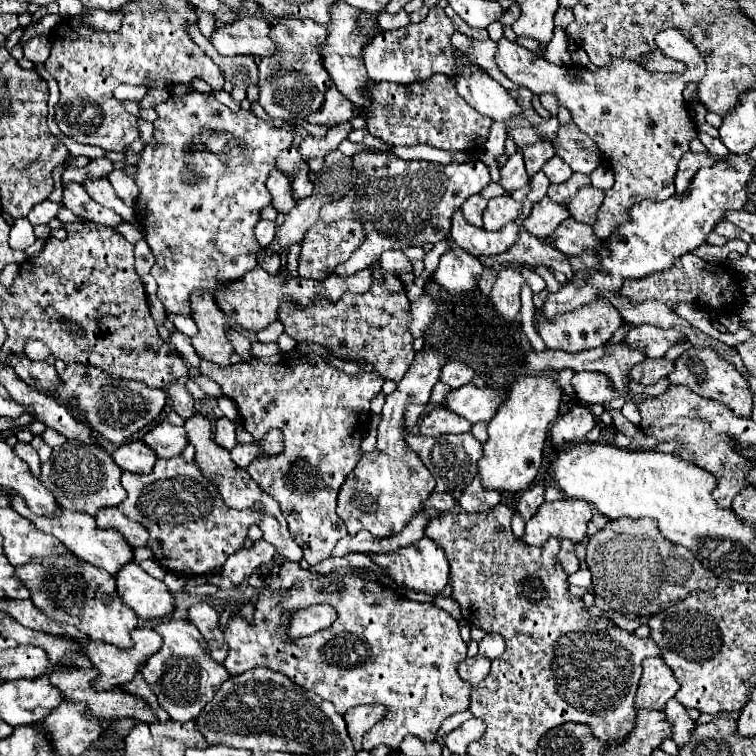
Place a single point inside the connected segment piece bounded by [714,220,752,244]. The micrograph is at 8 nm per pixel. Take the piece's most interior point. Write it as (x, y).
(727, 229)

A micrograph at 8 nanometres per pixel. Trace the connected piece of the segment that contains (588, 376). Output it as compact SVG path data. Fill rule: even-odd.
M578 372L572 378L572 388L576 396L588 404L604 404L612 398L618 398L618 394L614 394L614 390L610 388L610 378L606 378L606 374Z

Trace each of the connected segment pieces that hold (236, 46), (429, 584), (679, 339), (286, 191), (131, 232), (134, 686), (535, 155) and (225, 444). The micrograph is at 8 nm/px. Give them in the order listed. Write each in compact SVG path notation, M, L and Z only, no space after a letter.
M240 18L232 24L216 26L210 36L214 48L222 56L248 56L248 54L268 54L270 40L266 34L266 22L262 18Z
M424 536L420 542L406 546L406 548L398 548L390 554L368 554L372 558L372 562L376 562L380 568L386 568L392 576L392 580L408 590L416 590L416 592L426 592L426 594L440 594L444 590L444 586L448 584L448 576L450 576L450 566L446 562L446 554L444 550L430 540L428 536Z
M630 326L626 340L634 342L634 346L640 344L646 350L646 356L660 358L670 350L670 346L686 342L686 336L678 330L662 330L654 326Z
M272 170L270 178L266 180L266 188L270 190L272 196L272 206L282 212L288 214L294 208L294 198L292 198L292 184L284 178L282 172Z
M122 224L122 226L118 226L116 228L116 232L120 232L130 244L136 244L138 240L142 240L144 238L144 230L138 226L138 224Z
M142 676L134 678L134 682L130 682L130 686L122 686L126 692L132 692L132 694L138 694L140 698L146 698L146 702L152 702L152 706L158 706L156 698L154 698L154 692L150 690L150 686L146 684L146 680Z
M538 142L534 146L528 146L524 152L524 162L526 162L526 172L528 174L536 174L546 160L550 160L554 156L554 148L548 142Z
M228 418L216 420L214 426L214 442L220 444L226 450L232 450L236 446L236 432L234 432L234 422Z

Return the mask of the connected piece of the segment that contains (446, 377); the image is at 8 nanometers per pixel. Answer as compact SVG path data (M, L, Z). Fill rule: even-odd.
M446 362L446 366L442 366L440 370L440 382L450 386L452 390L466 386L474 376L476 372L462 362Z

